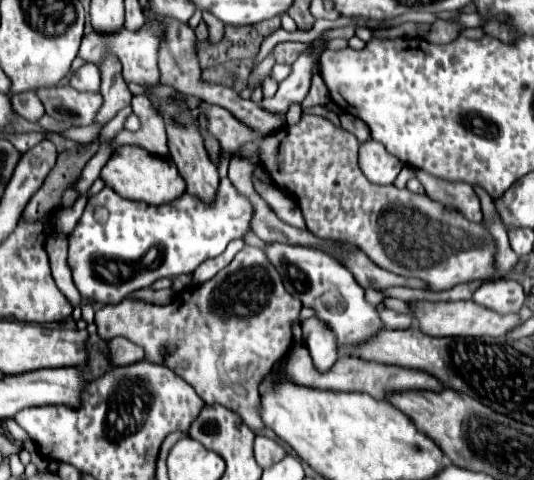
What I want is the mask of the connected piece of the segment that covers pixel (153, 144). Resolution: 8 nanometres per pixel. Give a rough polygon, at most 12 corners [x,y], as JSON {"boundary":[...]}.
{"boundary":[[146,95],[132,99],[140,115],[138,133],[118,131],[112,151],[136,145],[152,155],[168,155],[164,119]]}

